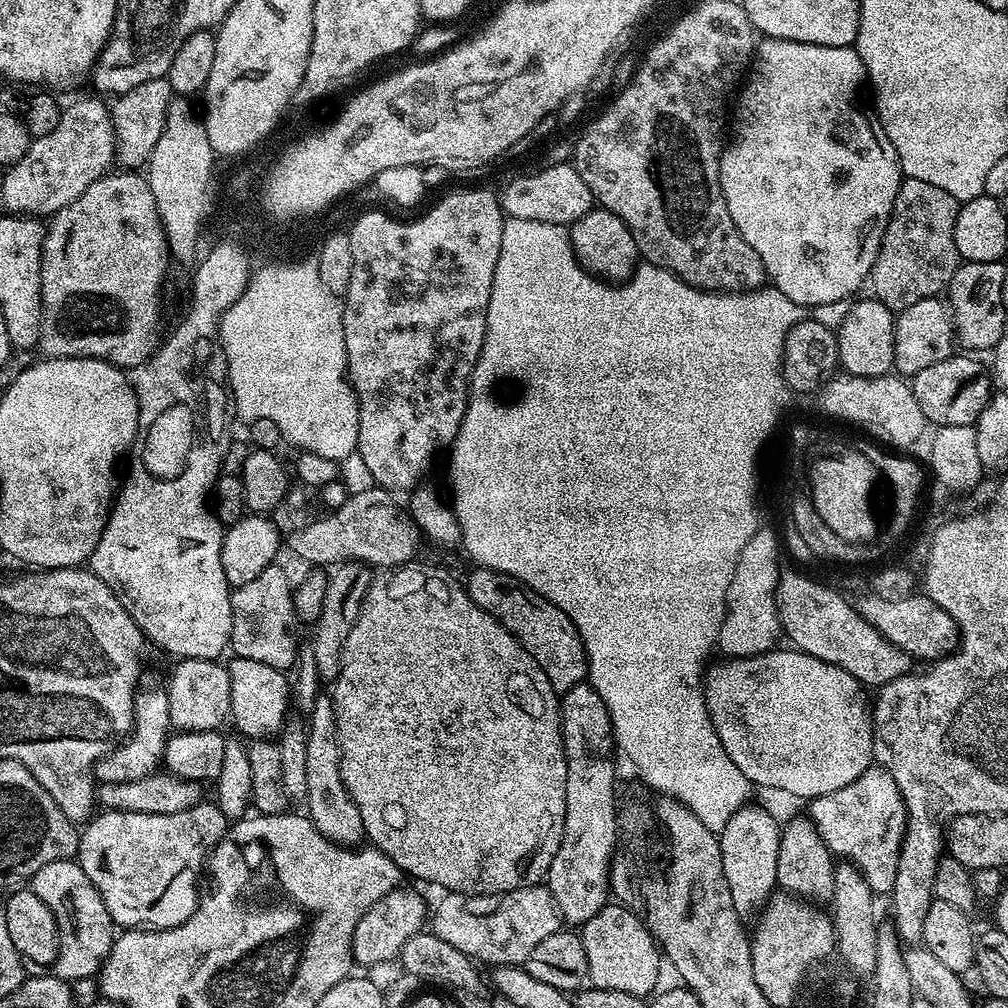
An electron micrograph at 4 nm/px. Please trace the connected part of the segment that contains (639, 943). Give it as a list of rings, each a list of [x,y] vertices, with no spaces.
[[[609,902],[594,918],[590,918],[579,929],[582,946],[586,946],[587,983],[602,990],[622,990],[622,994],[634,994],[648,998],[657,991],[660,980],[662,952],[648,925],[628,908]]]

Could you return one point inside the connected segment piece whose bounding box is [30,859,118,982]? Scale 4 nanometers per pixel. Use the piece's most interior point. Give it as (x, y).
(86, 932)

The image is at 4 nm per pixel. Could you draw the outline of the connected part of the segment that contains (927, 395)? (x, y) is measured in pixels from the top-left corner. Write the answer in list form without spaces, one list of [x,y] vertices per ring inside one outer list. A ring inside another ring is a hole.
[[[953,354],[942,362],[934,362],[934,366],[926,366],[926,370],[918,370],[918,374],[911,377],[910,383],[913,394],[918,400],[925,414],[927,423],[932,426],[966,426],[975,425],[978,414],[986,406],[986,402],[992,397],[994,391],[994,380],[991,375],[984,373],[984,368],[979,364],[977,357],[972,354]]]

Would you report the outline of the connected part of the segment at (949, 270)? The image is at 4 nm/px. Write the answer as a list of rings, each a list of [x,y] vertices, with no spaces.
[[[918,178],[901,179],[870,277],[875,299],[883,302],[893,314],[906,311],[914,302],[939,297],[954,278],[962,263],[954,246],[954,222],[960,206],[961,201],[939,186],[918,182]]]

